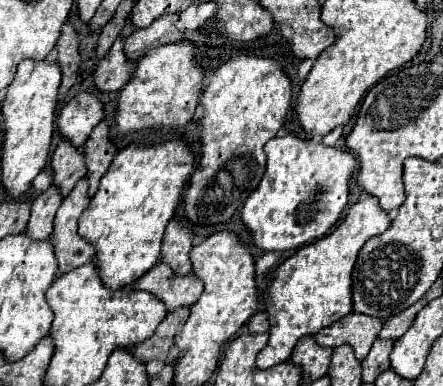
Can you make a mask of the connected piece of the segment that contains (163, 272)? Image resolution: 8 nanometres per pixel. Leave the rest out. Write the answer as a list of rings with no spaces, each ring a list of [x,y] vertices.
[[[157,262],[147,274],[133,282],[133,288],[153,292],[167,304],[167,310],[173,312],[179,306],[189,306],[199,300],[203,282],[193,272],[187,276],[175,276],[175,272],[167,268],[167,264]]]

